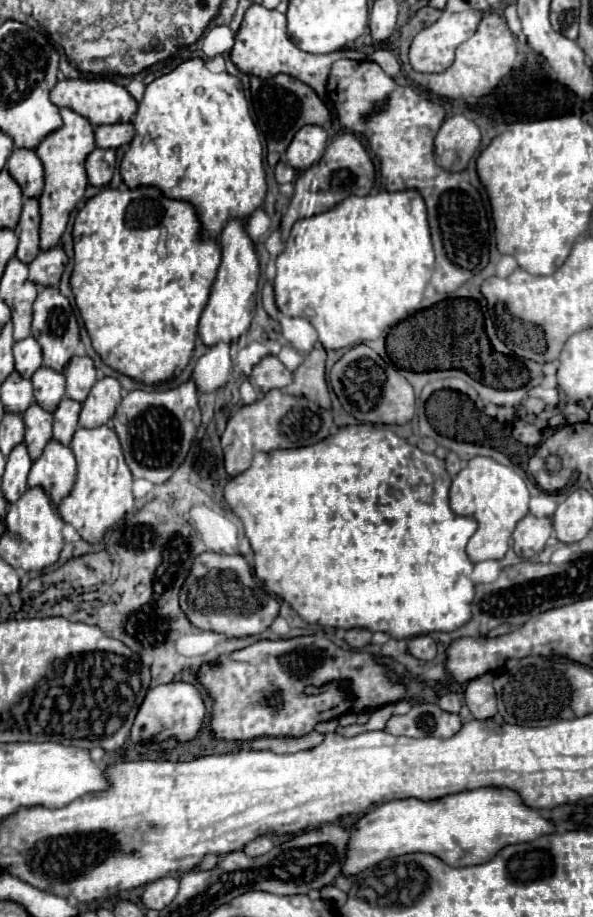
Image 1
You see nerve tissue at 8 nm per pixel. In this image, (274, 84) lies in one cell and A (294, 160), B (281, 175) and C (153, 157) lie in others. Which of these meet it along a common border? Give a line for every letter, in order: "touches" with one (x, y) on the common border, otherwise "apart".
A: touches (300, 129)
B: touches (278, 161)
C: touches (262, 136)

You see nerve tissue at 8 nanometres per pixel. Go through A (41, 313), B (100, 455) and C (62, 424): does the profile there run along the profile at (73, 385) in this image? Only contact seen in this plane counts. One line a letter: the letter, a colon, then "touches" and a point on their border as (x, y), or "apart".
A: touches (68, 362)
B: apart
C: touches (73, 399)

